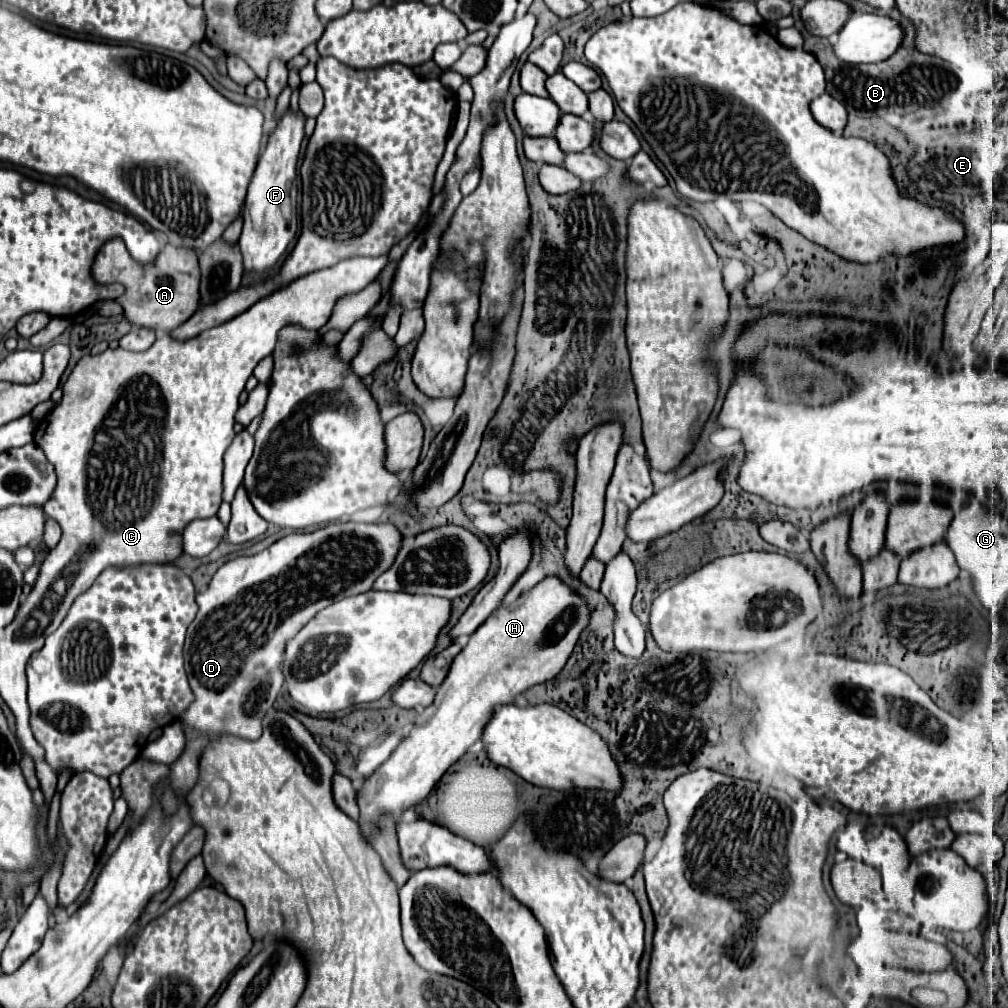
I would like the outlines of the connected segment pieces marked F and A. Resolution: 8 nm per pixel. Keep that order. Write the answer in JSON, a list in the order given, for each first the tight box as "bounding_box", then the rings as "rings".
[{"bounding_box":[240,111,306,271],"rings":[[[288,111],[268,137],[268,145],[260,155],[254,177],[248,185],[244,203],[244,229],[240,235],[240,249],[244,255],[244,267],[264,271],[270,269],[286,251],[296,235],[296,163],[300,145],[304,139],[306,117]]]},{"bounding_box":[92,239,198,333],"rings":[[[120,239],[108,241],[96,255],[92,275],[98,283],[122,283],[126,293],[116,301],[124,307],[124,315],[132,325],[150,327],[158,333],[170,333],[192,317],[198,309],[198,251],[164,245],[150,265],[134,261]]]}]

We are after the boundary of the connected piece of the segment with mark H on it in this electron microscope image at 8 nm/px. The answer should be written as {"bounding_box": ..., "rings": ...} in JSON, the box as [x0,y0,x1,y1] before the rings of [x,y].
{"bounding_box":[358,575,590,837],"rings":[[[556,575],[544,577],[540,583],[536,583],[530,591],[522,593],[508,607],[496,609],[470,635],[468,645],[454,659],[448,677],[440,685],[434,703],[418,713],[410,735],[396,747],[390,759],[362,783],[362,789],[358,791],[358,805],[360,805],[358,823],[362,833],[370,837],[370,833],[376,831],[376,825],[382,815],[392,815],[396,821],[400,821],[406,811],[412,811],[418,801],[426,799],[436,781],[446,773],[446,769],[452,763],[456,763],[474,741],[482,737],[482,729],[486,727],[486,721],[490,721],[490,713],[494,713],[498,705],[510,705],[516,695],[556,677],[562,671],[588,621],[590,609],[586,599]]]}

